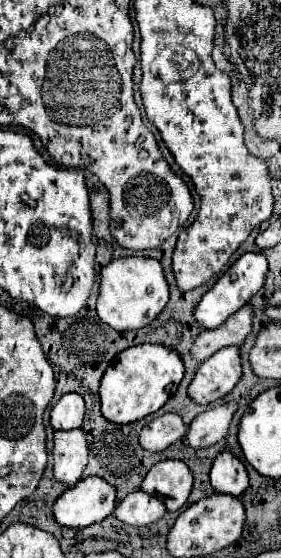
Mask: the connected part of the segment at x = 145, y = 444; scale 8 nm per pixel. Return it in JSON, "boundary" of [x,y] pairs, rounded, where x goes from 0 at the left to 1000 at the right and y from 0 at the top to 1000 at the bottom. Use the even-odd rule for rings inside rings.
{"boundary":[[[580,740],[523,758],[495,776],[495,794],[523,808],[580,808],[665,776],[637,740]]]}

